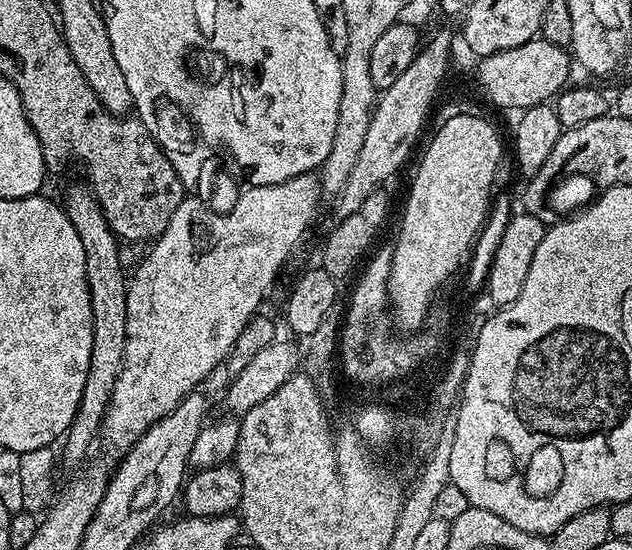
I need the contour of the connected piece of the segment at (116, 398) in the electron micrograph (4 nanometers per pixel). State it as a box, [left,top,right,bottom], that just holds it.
[101,173,321,459]

